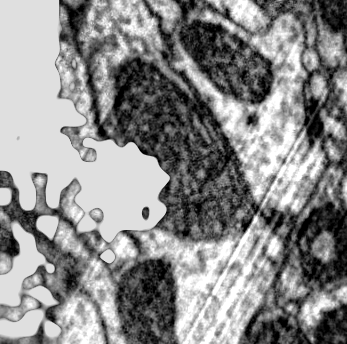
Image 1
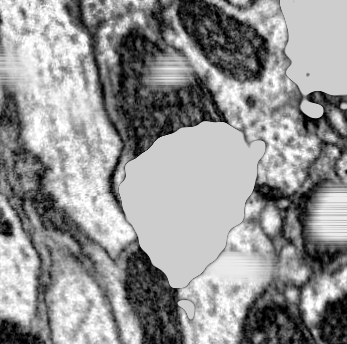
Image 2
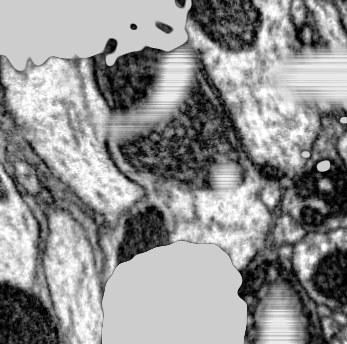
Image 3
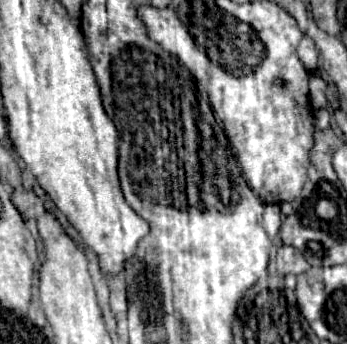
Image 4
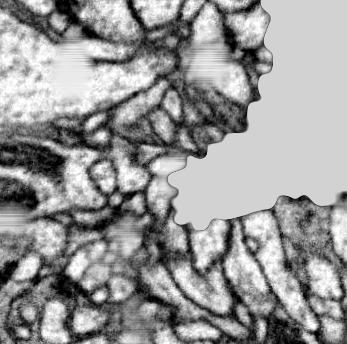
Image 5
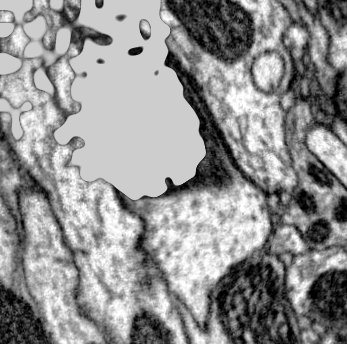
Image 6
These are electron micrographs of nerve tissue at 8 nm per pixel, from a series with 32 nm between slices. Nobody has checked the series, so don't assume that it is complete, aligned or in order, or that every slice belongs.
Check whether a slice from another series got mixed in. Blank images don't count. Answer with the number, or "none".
5

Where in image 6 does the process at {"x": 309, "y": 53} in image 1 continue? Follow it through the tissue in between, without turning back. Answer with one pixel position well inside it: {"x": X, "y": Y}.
{"x": 297, "y": 38}

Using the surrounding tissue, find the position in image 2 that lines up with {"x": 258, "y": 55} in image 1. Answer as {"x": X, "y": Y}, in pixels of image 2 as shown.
{"x": 254, "y": 33}

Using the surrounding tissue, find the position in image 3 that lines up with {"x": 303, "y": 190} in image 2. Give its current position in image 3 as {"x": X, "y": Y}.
{"x": 304, "y": 171}

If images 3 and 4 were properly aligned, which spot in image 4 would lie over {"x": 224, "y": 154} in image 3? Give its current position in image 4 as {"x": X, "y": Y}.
{"x": 225, "y": 183}

